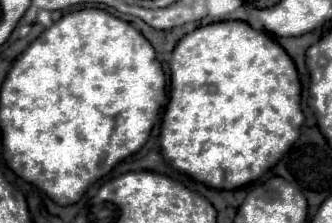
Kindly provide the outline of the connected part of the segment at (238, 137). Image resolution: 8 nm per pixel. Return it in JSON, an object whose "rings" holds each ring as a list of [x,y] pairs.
{"rings":[[[216,22],[216,24],[208,24],[208,26],[200,26],[194,32],[186,34],[174,48],[172,52],[172,60],[170,60],[170,102],[166,106],[164,118],[162,118],[162,130],[160,130],[160,150],[165,163],[172,169],[185,174],[197,182],[202,182],[210,188],[214,188],[219,192],[224,190],[236,190],[242,188],[250,182],[256,182],[266,170],[270,170],[288,150],[290,146],[298,140],[300,134],[300,126],[304,122],[304,114],[300,110],[300,80],[298,80],[298,72],[294,62],[290,60],[290,56],[286,54],[286,50],[276,44],[266,32],[262,30],[254,30],[250,24],[246,22]]]}

